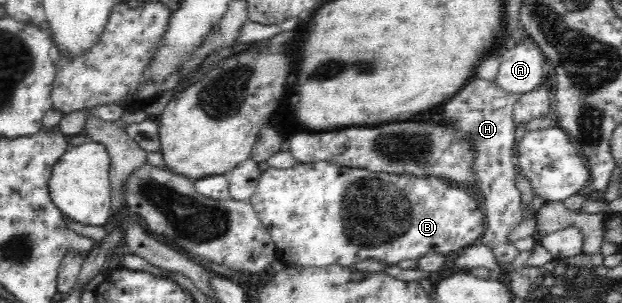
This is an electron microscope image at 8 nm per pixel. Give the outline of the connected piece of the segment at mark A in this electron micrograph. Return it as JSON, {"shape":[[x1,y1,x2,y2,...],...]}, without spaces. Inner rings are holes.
{"shape":[[523,40,519,46,502,52,495,86,509,94,531,92,545,80,542,72,545,60,533,40]]}

